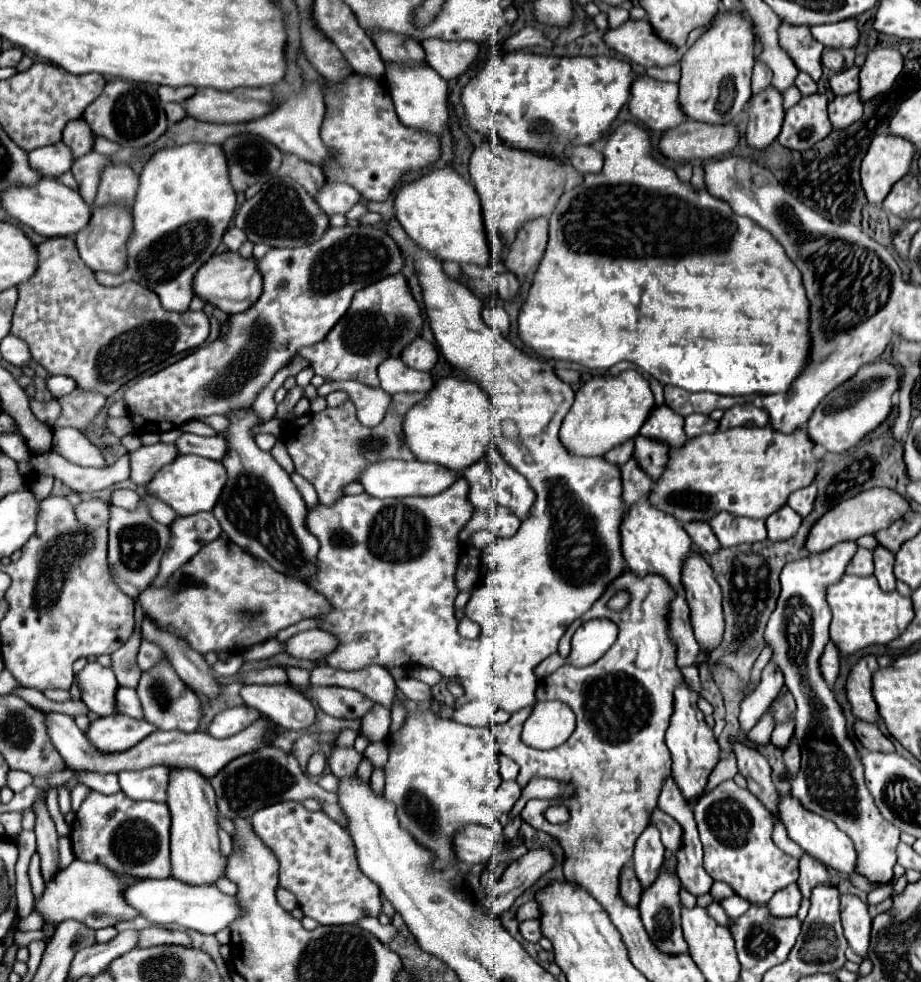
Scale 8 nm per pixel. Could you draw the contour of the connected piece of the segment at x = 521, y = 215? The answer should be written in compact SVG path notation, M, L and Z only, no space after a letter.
M495 140L483 142L475 148L469 162L471 182L481 196L485 230L491 242L503 240L507 246L513 244L517 230L533 218L549 218L559 202L561 192L571 190L583 182L583 174L561 164L557 158L521 152L507 146L499 146Z

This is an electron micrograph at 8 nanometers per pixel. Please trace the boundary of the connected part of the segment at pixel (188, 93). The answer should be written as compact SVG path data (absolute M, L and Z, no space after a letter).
M159 86L159 98L163 102L185 102L195 94L195 88L167 88Z

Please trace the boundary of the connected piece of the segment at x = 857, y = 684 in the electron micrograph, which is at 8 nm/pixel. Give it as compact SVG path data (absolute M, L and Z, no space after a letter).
M865 654L849 672L849 678L845 682L847 690L847 700L851 704L853 716L867 720L867 722L877 722L877 704L873 700L873 690L871 690L871 678L873 672L877 670L877 656L875 654Z

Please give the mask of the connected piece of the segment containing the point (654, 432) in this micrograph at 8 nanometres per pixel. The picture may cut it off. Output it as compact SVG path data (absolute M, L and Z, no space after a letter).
M655 404L651 416L647 418L647 424L643 424L639 432L647 438L667 440L669 448L687 442L687 436L683 432L683 418L677 412L673 412L667 404Z

